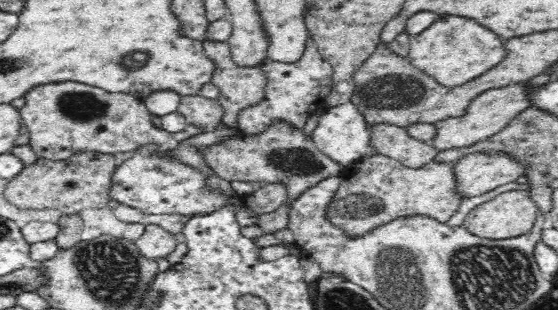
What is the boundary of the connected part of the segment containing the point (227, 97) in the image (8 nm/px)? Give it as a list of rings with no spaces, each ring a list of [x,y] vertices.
[[[206,39],[203,41],[203,49],[213,60],[215,69],[211,78],[211,83],[216,84],[220,89],[221,95],[218,97],[218,102],[224,109],[223,124],[230,127],[238,127],[238,117],[241,110],[257,105],[263,101],[263,96],[266,95],[266,73],[256,66],[238,66],[232,58],[230,45],[227,41],[218,42]]]

